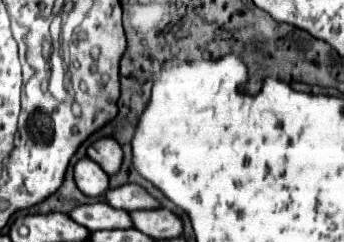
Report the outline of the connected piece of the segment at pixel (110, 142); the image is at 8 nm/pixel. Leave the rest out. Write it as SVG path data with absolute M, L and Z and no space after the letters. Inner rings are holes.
M111 137L99 139L95 141L89 149L87 149L89 159L93 159L99 167L103 167L109 175L115 175L123 163L123 151L119 147L119 143Z

